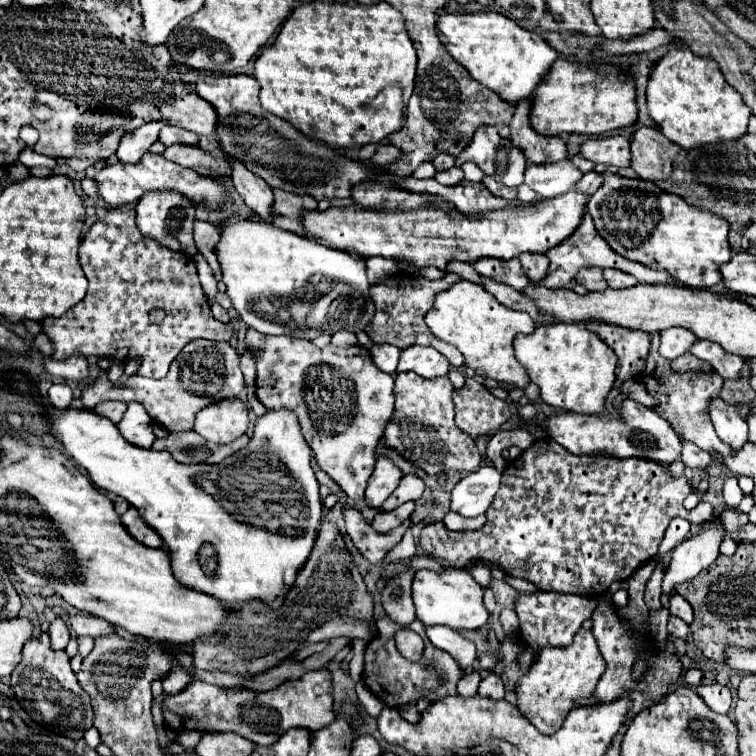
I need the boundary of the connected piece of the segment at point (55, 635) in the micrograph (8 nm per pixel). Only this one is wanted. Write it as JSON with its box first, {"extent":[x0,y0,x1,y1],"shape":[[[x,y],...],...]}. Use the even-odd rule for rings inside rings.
{"extent":[47,617,69,651],"shape":[[[59,617],[51,623],[47,633],[51,637],[51,649],[57,651],[57,649],[65,649],[67,647],[67,643],[69,643],[69,629]]]}

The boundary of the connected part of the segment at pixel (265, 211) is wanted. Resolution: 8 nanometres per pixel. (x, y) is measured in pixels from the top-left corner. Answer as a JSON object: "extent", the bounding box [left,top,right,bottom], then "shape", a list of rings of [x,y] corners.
{"extent":[231,161,273,221],"shape":[[[231,161],[233,165],[233,187],[245,201],[245,205],[259,215],[263,221],[273,221],[273,189],[255,173],[251,173],[239,161]]]}

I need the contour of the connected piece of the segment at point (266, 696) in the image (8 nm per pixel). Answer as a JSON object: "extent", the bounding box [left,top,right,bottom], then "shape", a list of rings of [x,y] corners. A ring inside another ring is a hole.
{"extent":[163,671,333,745],"shape":[[[309,671],[299,679],[285,681],[279,687],[267,691],[267,693],[255,693],[255,691],[235,691],[235,689],[223,689],[215,687],[211,683],[195,681],[187,685],[181,693],[169,697],[163,701],[163,715],[175,713],[181,719],[169,721],[165,719],[173,731],[185,731],[185,729],[197,729],[197,731],[233,731],[255,745],[273,745],[277,739],[293,729],[309,729],[317,731],[327,727],[333,719],[333,691],[329,681],[329,671]]]}

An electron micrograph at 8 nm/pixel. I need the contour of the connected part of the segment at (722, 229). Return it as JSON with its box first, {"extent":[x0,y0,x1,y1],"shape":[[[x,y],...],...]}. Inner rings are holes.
{"extent":[587,173,731,289],"shape":[[[603,173],[603,185],[595,195],[589,197],[587,211],[595,221],[595,229],[599,235],[609,243],[609,247],[619,253],[621,257],[627,257],[631,261],[637,261],[641,265],[647,265],[651,269],[663,269],[667,271],[679,285],[693,287],[693,289],[711,289],[721,283],[719,265],[727,263],[731,259],[731,247],[727,243],[729,225],[723,217],[687,205],[681,197],[659,191],[655,185],[645,183],[643,179],[627,179],[615,173]]]}

